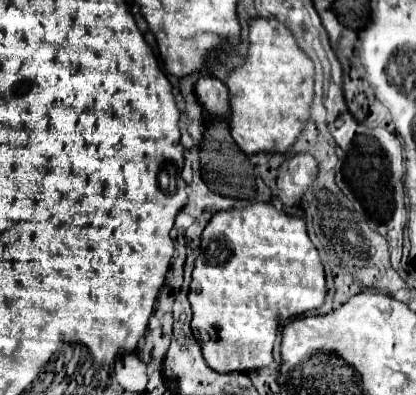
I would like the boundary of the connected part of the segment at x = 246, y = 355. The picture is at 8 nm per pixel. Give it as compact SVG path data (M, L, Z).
M257 203L245 209L229 209L213 215L201 235L201 255L195 259L189 301L193 309L191 331L199 341L205 363L217 373L263 369L273 361L277 329L299 315L319 309L325 303L327 279L315 245L311 243L305 219L277 211L273 205Z

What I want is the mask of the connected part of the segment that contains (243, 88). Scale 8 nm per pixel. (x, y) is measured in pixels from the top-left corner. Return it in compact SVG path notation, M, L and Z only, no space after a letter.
M259 17L251 21L247 61L227 77L233 115L229 119L231 135L239 149L253 153L281 153L293 147L309 121L313 91L313 61L297 45L287 25Z

